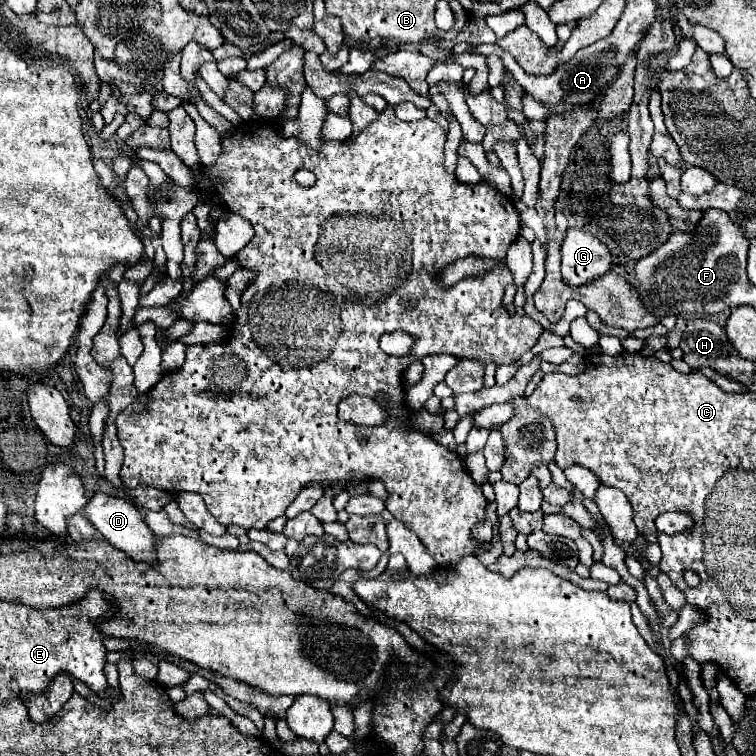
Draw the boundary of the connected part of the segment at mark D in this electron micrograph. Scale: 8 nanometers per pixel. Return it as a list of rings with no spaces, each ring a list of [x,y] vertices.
[[[97,492],[97,494],[93,494],[89,498],[89,502],[85,506],[85,518],[97,528],[97,532],[107,542],[111,542],[115,548],[123,550],[129,558],[133,558],[133,560],[145,560],[145,562],[155,560],[155,536],[149,530],[149,526],[145,524],[143,514],[133,506],[131,500]]]

